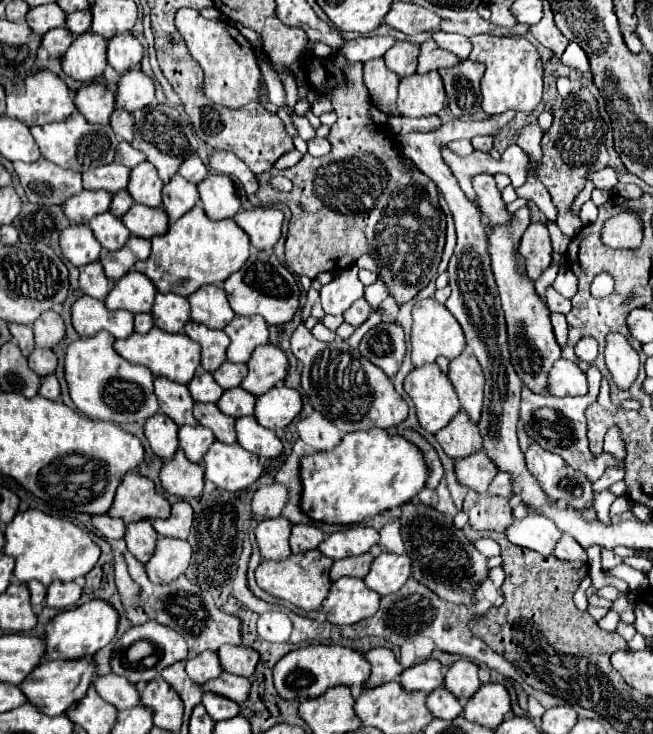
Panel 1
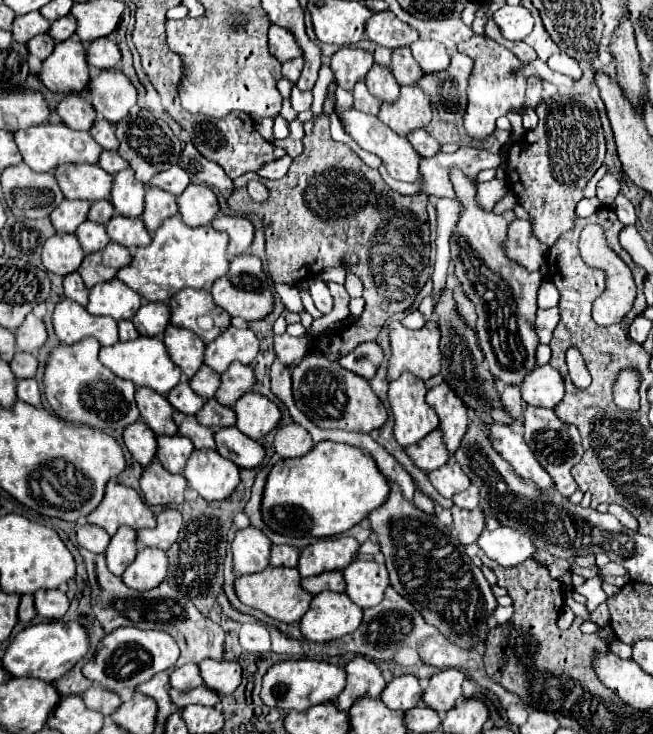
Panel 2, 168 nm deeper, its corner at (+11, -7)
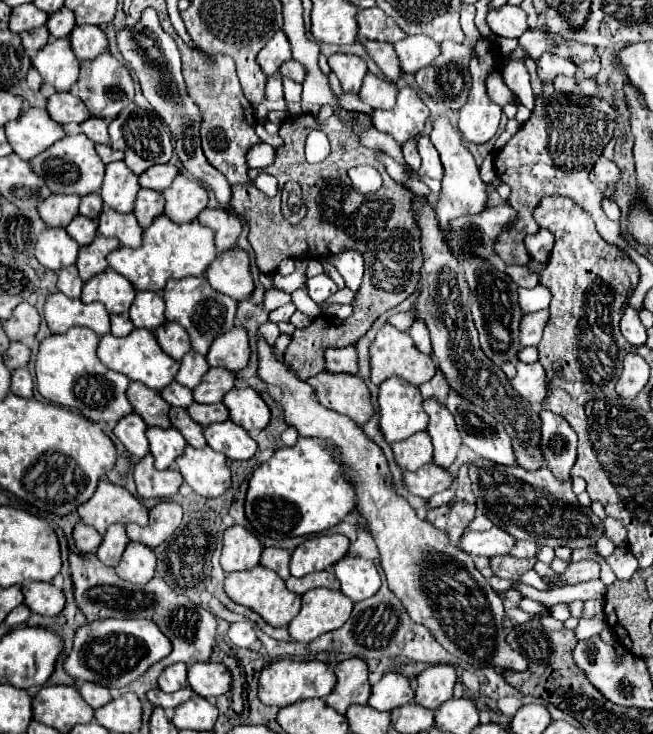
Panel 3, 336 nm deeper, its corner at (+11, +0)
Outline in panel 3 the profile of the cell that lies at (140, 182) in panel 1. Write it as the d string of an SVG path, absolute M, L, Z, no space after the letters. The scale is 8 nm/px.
M112 162L106 166L100 196L108 208L116 212L132 212L138 190L138 176L134 176L124 162Z

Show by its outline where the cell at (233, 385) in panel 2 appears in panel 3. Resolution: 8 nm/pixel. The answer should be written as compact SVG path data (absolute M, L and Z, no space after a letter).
M210 368L202 376L202 382L192 390L194 402L198 404L220 402L222 396L234 388L234 384L236 384L236 374L232 374L226 368Z

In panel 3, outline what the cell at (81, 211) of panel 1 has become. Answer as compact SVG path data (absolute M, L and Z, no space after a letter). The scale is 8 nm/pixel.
M50 194L46 200L38 204L38 214L46 222L46 226L62 226L66 228L72 218L78 214L80 196L76 194Z

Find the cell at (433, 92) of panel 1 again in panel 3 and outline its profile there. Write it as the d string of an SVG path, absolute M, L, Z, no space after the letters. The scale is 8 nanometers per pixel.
M408 86L398 92L392 110L372 112L374 128L392 134L398 144L404 144L410 138L418 136L424 130L426 118L428 118L426 104L418 98L416 90Z

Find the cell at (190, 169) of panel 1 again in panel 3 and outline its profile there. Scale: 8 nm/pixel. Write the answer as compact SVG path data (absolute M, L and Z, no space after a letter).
M160 164L160 166L152 166L146 172L142 172L138 180L140 180L142 188L150 188L150 190L162 192L162 190L166 190L172 184L172 180L176 176L178 176L178 168L176 166Z

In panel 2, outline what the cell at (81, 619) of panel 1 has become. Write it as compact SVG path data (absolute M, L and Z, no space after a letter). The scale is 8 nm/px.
M78 621L38 623L26 627L16 635L16 639L6 649L2 663L12 677L36 677L44 681L58 681L64 673L68 673L78 661L86 657L88 649L88 631Z

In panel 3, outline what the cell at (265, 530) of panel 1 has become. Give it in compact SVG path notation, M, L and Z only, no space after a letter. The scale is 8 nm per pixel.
M232 526L224 530L222 556L220 556L220 566L224 572L250 570L258 566L260 554L262 554L262 544L244 526Z

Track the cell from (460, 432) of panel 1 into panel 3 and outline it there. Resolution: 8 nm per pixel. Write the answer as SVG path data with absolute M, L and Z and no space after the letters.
M416 432L414 436L396 442L392 446L394 452L394 460L402 470L418 470L424 464L432 462L432 442L428 432Z

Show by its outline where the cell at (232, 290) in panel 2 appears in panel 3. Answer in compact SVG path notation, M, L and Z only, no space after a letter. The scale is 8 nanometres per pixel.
M240 248L222 252L206 270L206 280L214 290L234 300L248 298L254 290L248 254Z

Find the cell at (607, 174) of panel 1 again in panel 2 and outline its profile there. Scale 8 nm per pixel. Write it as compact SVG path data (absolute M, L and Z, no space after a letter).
M606 173L606 175L598 181L596 197L600 199L602 205L610 205L618 193L620 193L620 183L618 183L610 173Z

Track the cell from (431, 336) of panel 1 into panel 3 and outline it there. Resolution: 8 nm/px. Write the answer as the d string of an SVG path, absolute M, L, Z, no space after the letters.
M384 324L378 330L374 342L370 344L368 356L370 356L370 380L376 386L382 384L392 374L402 378L402 380L406 380L406 382L410 382L410 384L414 384L414 386L420 386L424 382L428 382L434 376L434 372L436 372L436 364L432 362L432 358L422 354L406 332L400 332L394 326L390 326L390 324Z

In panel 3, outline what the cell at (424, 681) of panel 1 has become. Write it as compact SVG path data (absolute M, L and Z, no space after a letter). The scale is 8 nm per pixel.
M388 672L382 676L378 684L372 686L372 694L368 698L368 706L380 712L390 712L398 706L404 706L414 700L414 690L410 688L408 678L396 672Z

